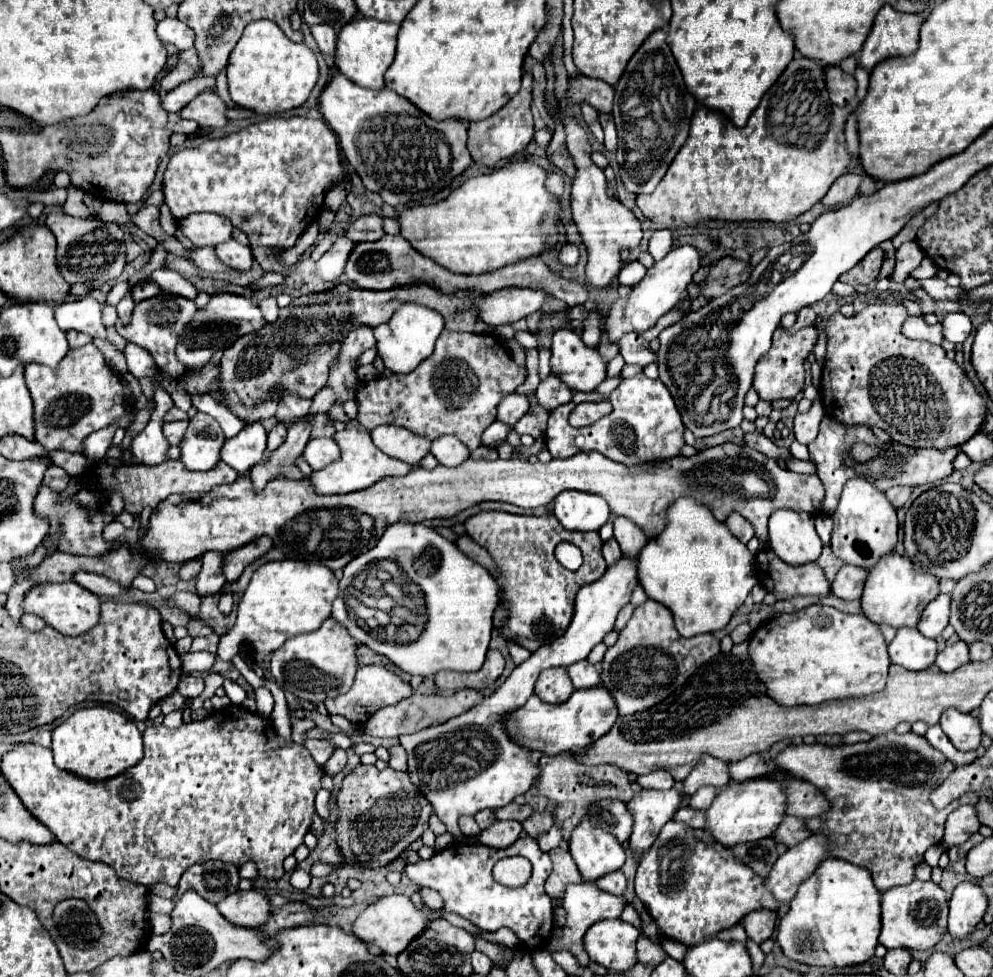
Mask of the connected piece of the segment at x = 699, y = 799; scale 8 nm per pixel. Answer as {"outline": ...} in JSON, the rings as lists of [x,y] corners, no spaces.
{"outline":[[[703,787],[695,795],[689,797],[689,807],[691,809],[703,809],[705,811],[711,805],[711,801],[715,799],[715,795],[717,795],[717,789],[715,787]]]}

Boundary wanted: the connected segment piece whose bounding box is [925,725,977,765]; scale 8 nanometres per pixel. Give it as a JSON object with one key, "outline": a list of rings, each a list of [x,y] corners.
{"outline":[[[935,725],[935,727],[929,727],[927,729],[927,733],[925,733],[925,739],[929,741],[929,745],[931,747],[935,747],[935,749],[939,749],[953,765],[967,765],[967,763],[973,763],[975,761],[975,751],[969,751],[969,753],[959,753],[953,745],[951,745],[951,741],[947,739],[947,735],[941,731],[941,727],[939,725]]]}

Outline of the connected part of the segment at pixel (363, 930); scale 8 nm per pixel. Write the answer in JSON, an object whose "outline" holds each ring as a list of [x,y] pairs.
{"outline":[[[389,895],[377,899],[373,905],[369,905],[353,923],[353,935],[359,937],[367,945],[377,945],[387,955],[399,955],[411,939],[415,939],[425,925],[435,919],[435,915],[425,915],[413,907],[409,897],[403,895]]]}

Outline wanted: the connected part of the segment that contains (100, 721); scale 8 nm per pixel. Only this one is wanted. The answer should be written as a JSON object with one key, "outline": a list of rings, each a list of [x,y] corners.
{"outline":[[[85,707],[75,711],[67,721],[53,729],[51,749],[59,769],[91,781],[115,777],[143,759],[143,741],[137,725],[123,713],[107,707]]]}

